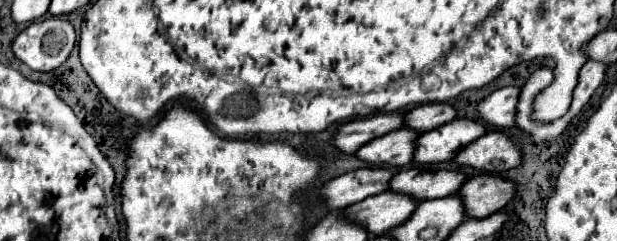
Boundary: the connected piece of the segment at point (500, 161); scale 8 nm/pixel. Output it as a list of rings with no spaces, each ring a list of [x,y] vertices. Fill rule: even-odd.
[[[489,131],[463,147],[453,157],[453,163],[485,173],[501,173],[511,167],[517,167],[521,163],[521,153],[509,137],[505,137],[503,133]]]

